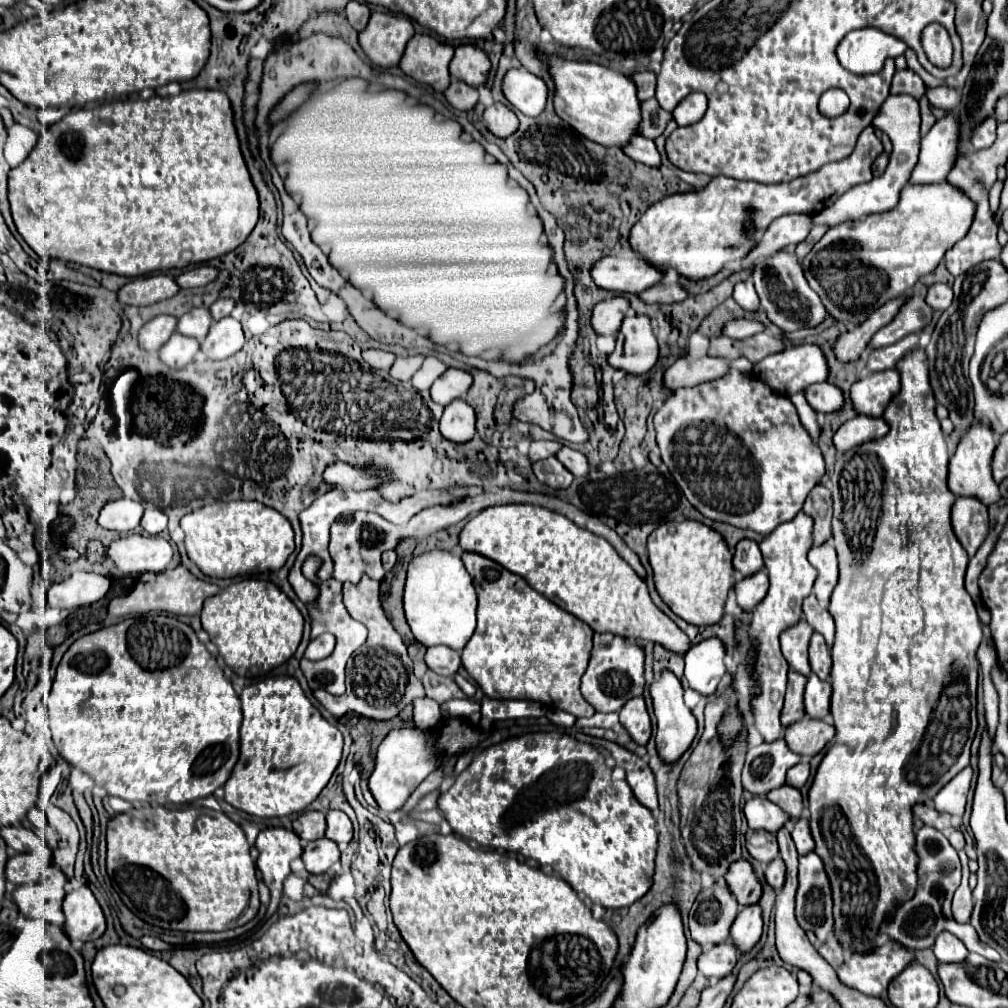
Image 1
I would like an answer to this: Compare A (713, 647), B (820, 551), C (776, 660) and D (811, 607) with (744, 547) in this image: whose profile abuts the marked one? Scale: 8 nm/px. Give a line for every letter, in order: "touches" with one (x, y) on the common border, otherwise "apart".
A: apart
B: apart
C: touches (761, 555)
D: apart

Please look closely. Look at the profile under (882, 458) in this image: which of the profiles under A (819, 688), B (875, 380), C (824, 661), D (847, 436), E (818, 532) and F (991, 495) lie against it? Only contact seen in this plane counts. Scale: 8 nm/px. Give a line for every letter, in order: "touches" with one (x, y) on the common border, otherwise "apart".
A: touches (830, 697)
B: touches (899, 390)
C: touches (831, 663)
D: touches (870, 439)
E: touches (831, 528)
F: touches (947, 478)

